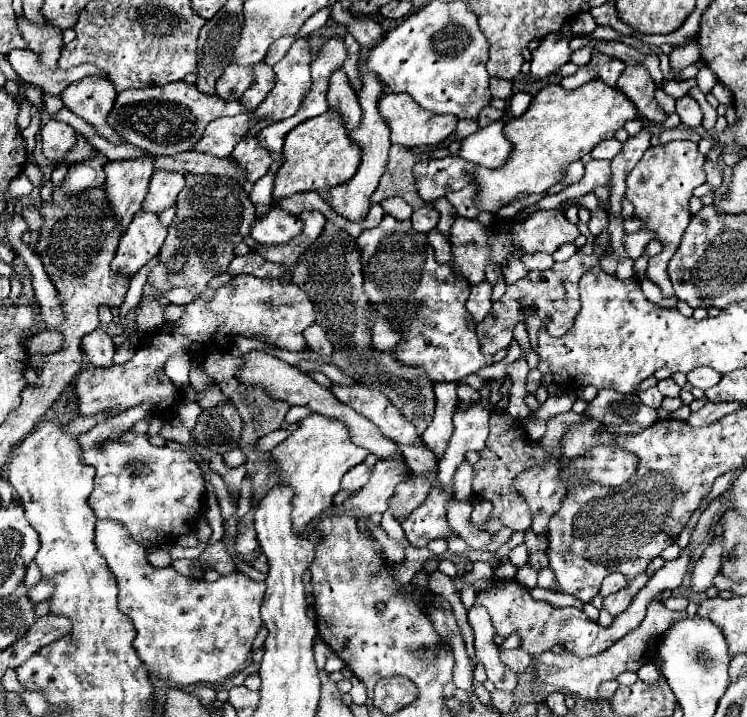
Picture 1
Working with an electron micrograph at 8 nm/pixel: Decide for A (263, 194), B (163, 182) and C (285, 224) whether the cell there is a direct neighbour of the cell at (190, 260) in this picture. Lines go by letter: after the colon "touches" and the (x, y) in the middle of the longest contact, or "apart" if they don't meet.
A: touches (253, 204)
B: touches (181, 189)
C: touches (252, 225)

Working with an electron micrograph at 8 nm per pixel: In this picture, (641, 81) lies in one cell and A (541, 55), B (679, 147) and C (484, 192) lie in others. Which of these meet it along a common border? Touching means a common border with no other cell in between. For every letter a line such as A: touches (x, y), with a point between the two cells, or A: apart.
A: apart
B: apart
C: touches (629, 98)

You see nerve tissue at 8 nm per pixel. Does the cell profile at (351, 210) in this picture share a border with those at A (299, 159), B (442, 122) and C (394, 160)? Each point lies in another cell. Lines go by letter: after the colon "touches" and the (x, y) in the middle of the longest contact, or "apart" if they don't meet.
A: touches (358, 164)
B: touches (383, 119)
C: touches (381, 175)

